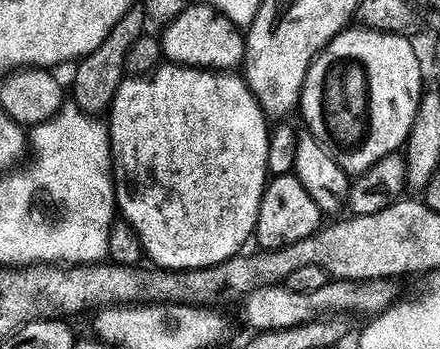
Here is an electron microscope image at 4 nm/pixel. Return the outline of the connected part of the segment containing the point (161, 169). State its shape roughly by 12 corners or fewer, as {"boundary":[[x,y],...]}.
{"boundary":[[235,72],[111,101],[115,201],[163,272],[252,241],[269,170]]}

